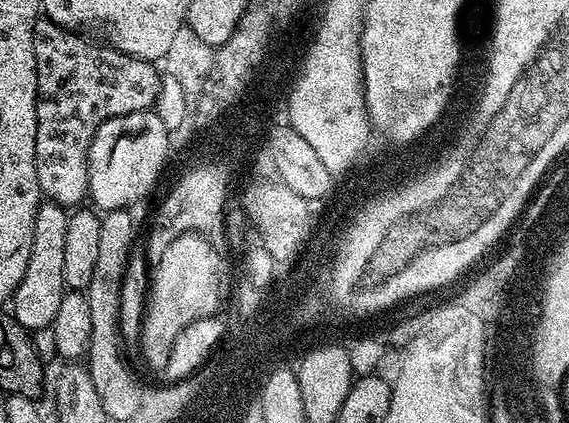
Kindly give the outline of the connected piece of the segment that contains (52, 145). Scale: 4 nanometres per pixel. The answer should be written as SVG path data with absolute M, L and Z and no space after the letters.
M40 19L33 27L33 47L37 67L35 84L37 183L40 194L48 202L64 207L82 206L88 196L87 160L101 123L105 123L110 117L150 110L158 99L161 80L161 73L155 70L156 66L152 62L143 61L140 57L131 57L107 43L98 45L95 41L86 41L81 34L82 32L68 29L66 25L59 25L50 19Z

